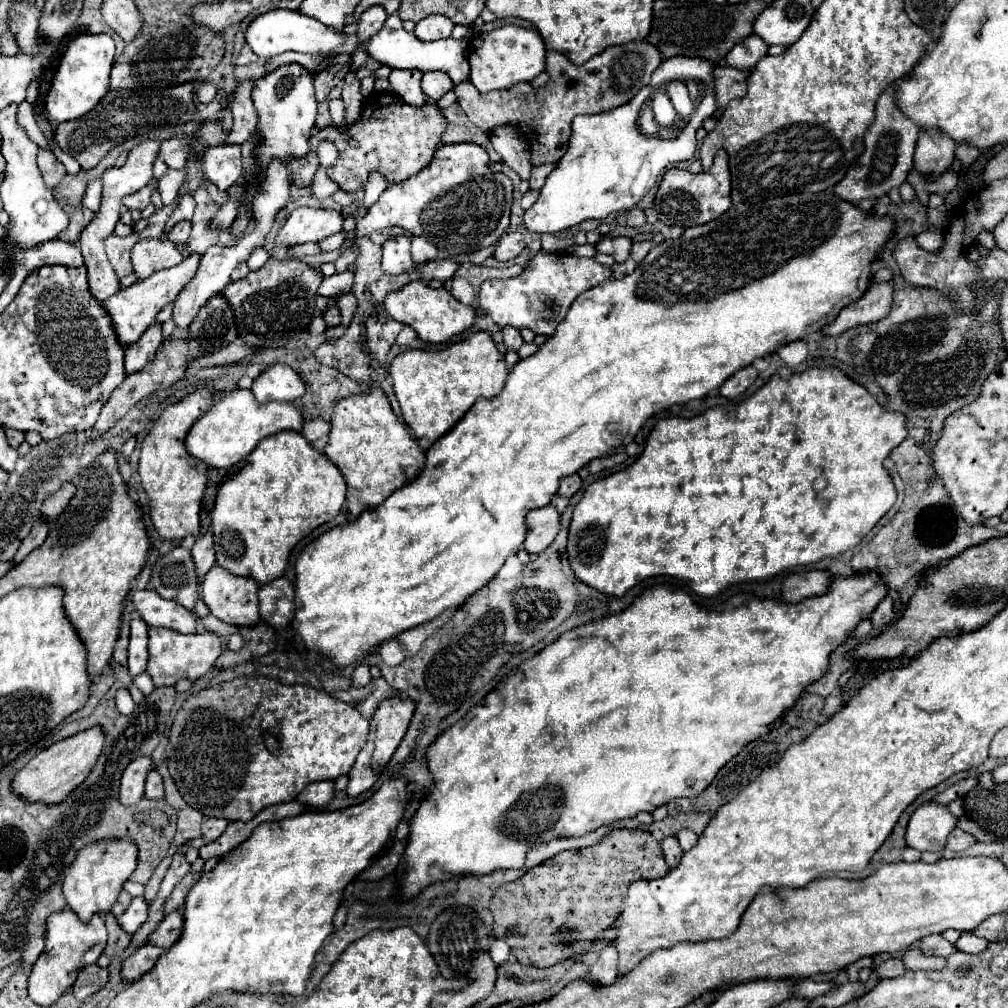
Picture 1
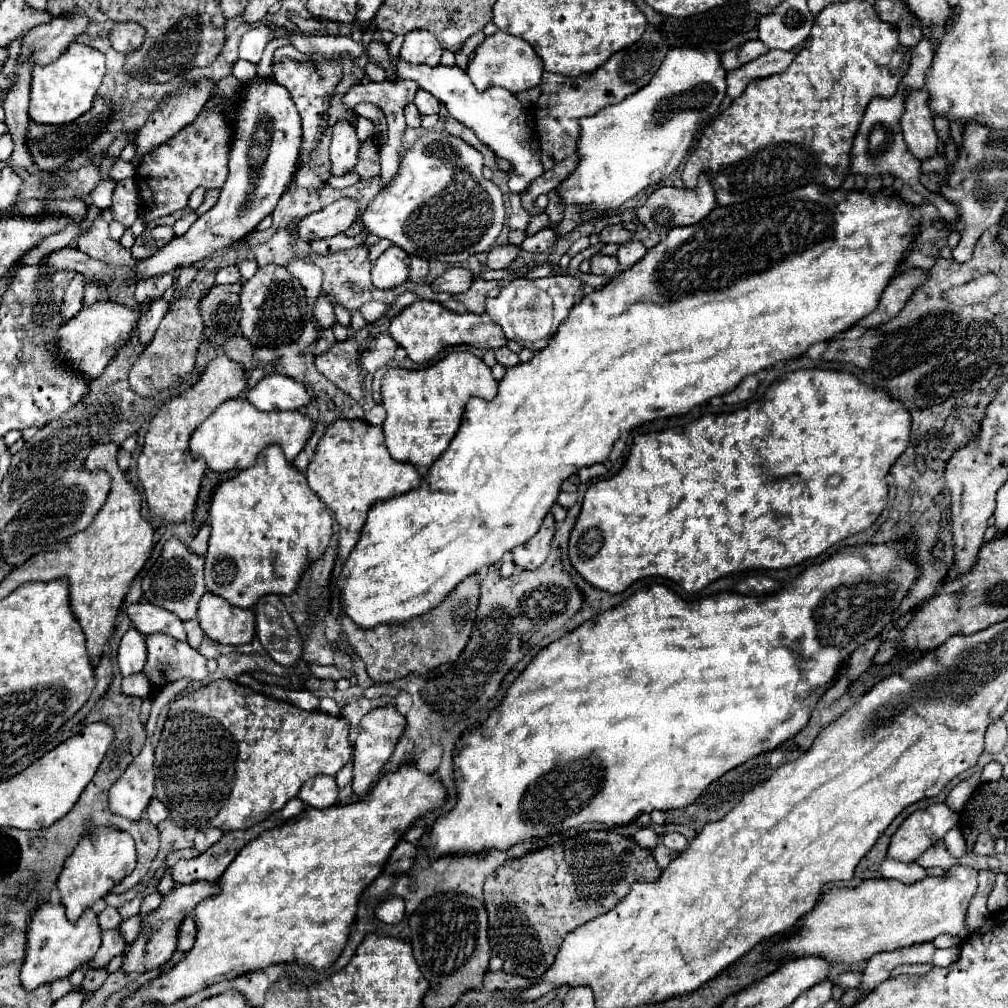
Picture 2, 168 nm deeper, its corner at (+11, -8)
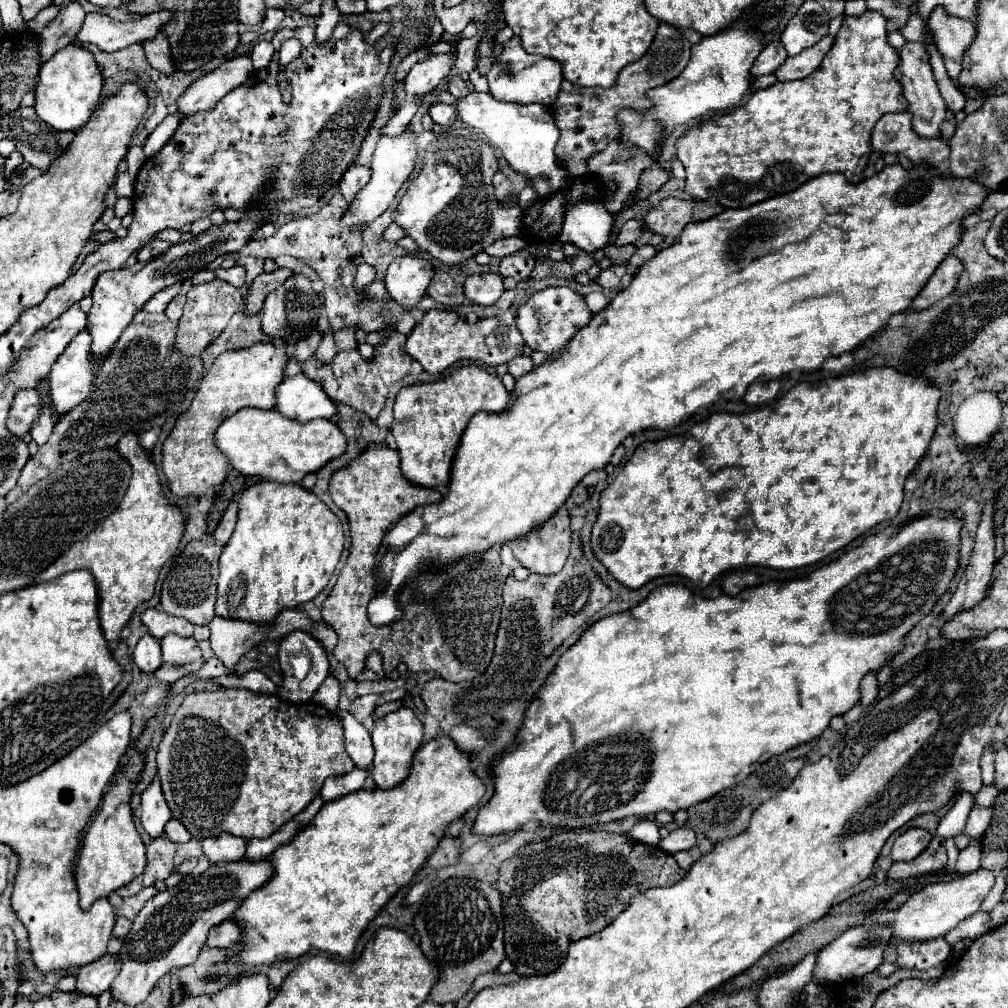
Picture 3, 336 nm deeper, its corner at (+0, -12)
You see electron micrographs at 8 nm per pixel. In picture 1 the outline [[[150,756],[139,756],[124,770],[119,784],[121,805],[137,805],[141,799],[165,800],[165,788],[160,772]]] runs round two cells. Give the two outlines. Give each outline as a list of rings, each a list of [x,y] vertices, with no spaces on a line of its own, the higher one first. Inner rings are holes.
[[[139,756],[127,765],[119,784],[121,805],[137,805],[141,799],[145,798],[147,775],[155,768],[152,762],[150,756]]]
[[[154,768],[154,770],[147,775],[145,798],[149,800],[165,800],[163,780],[162,776],[160,776],[160,772],[157,771],[157,768]]]

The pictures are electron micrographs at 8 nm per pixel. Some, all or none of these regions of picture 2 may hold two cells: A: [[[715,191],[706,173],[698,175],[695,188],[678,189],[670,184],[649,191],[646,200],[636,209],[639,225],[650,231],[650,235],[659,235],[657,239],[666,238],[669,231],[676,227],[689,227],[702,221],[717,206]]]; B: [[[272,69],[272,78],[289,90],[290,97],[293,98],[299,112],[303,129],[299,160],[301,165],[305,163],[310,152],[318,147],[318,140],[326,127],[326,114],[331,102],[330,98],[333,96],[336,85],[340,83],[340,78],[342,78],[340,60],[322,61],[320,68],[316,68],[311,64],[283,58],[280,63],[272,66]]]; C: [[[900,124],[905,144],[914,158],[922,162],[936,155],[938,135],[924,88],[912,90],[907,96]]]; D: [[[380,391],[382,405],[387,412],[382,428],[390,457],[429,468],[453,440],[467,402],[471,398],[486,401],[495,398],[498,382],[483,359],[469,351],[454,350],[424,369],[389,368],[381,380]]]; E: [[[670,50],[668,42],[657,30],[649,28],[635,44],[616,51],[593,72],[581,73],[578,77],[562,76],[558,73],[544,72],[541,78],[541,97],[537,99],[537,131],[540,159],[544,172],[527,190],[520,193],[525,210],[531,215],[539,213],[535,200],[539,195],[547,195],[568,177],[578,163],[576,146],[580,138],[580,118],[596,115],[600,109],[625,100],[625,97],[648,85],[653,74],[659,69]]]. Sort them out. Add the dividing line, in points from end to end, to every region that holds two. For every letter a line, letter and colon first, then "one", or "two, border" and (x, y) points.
A: one
B: one
C: one
D: one
E: two, border (575, 154), (569, 154), (544, 171)

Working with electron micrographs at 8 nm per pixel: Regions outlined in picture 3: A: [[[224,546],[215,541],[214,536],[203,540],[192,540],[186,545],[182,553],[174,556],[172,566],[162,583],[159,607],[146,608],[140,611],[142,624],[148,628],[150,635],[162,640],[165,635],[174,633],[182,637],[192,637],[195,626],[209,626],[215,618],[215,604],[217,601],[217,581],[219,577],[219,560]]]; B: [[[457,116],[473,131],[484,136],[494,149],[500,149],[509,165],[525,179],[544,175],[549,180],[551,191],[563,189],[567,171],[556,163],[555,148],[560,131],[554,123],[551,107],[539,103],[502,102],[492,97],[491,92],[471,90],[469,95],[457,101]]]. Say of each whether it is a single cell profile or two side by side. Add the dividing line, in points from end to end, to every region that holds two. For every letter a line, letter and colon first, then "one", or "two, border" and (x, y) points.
A: two, border (159, 607), (170, 614), (182, 616), (195, 625)
B: one

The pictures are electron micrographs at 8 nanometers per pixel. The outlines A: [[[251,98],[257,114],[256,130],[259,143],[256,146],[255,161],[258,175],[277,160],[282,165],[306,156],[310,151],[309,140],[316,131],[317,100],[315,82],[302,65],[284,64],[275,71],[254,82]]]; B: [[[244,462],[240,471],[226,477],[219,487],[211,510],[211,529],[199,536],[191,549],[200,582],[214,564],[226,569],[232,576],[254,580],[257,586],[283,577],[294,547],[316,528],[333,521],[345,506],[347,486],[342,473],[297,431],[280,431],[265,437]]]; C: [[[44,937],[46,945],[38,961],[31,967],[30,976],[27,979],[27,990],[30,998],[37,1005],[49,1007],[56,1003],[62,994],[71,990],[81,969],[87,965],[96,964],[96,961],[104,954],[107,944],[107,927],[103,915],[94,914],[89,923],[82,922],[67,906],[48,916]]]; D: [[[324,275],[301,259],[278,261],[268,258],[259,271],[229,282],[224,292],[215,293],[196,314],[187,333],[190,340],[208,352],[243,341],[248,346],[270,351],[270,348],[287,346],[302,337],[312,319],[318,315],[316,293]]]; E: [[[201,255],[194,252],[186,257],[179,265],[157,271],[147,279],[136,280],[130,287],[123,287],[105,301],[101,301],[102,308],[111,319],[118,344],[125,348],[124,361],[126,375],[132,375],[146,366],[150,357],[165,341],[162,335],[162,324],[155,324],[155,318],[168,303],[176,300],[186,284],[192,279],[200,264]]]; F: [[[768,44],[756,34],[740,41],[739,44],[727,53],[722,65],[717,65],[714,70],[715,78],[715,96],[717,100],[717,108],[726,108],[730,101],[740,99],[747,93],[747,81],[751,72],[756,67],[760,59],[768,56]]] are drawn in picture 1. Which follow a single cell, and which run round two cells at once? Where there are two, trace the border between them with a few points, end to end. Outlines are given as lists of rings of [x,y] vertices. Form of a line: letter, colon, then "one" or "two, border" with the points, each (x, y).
A: one
B: two, border (210, 529), (213, 546), (216, 563)
C: one
D: two, border (223, 292), (222, 294), (228, 301), (235, 316), (238, 340)
E: two, border (154, 324), (133, 343), (124, 347)
F: two, border (722, 65), (737, 68), (751, 71)

